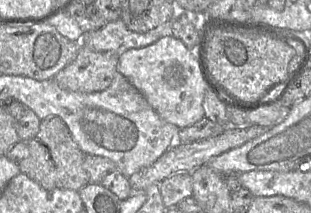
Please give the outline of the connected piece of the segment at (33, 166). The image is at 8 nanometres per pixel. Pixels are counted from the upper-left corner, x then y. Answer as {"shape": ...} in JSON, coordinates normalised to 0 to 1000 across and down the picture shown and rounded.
{"shape":[[[190,549],[132,563],[119,629],[93,653],[84,681],[84,732],[58,765],[58,789],[135,883],[222,887],[251,901],[289,859],[270,789],[273,723],[232,653],[215,592]]]}

